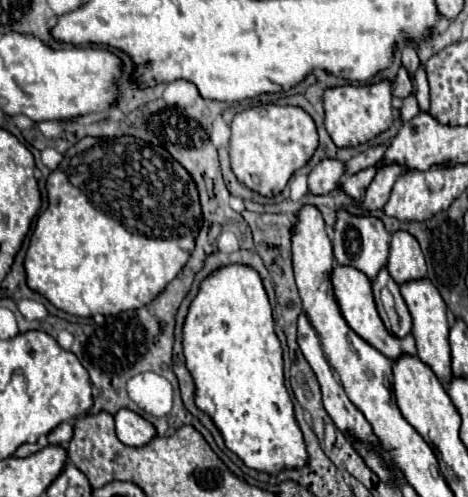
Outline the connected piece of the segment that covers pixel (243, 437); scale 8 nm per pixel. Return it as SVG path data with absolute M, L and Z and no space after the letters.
M227 264L209 274L189 306L183 324L185 366L195 382L195 406L211 416L215 428L223 436L225 446L235 452L247 468L265 474L303 468L309 460L303 432L293 414L293 400L285 388L283 350L275 334L275 322L261 276L245 264Z

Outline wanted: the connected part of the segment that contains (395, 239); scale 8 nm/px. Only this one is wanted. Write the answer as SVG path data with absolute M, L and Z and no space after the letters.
M405 230L393 232L387 270L397 284L425 278L427 268L425 268L423 252L421 252L417 240L409 232L405 232Z

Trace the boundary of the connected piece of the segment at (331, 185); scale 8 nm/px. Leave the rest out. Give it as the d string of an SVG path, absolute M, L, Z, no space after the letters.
M323 158L311 172L309 172L309 192L313 194L329 194L337 188L345 166L341 160Z

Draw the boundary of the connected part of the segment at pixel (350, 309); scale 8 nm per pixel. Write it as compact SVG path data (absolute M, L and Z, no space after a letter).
M335 264L333 272L331 272L331 284L333 284L333 294L335 294L335 300L339 304L341 316L345 318L349 328L357 332L357 336L367 340L367 344L371 344L373 348L377 348L379 352L383 352L391 360L395 360L401 352L407 352L407 354L417 352L415 338L412 334L401 338L401 340L397 340L395 336L389 336L389 332L385 330L385 326L377 314L373 294L371 294L371 282L363 272L357 272L357 268L349 268L347 264Z

